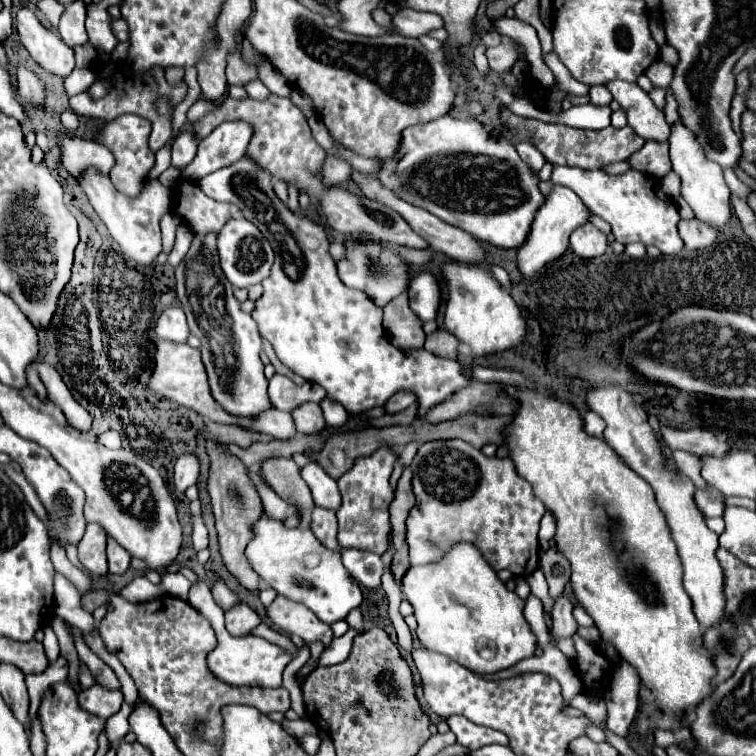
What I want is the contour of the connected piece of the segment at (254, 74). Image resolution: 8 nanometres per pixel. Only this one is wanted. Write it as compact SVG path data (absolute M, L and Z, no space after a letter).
M242 37L238 39L238 51L234 55L230 55L230 67L226 67L226 75L228 75L228 83L230 85L244 87L246 83L258 79L258 71L254 71L254 67L242 67L242 63L238 59L240 43L242 43Z

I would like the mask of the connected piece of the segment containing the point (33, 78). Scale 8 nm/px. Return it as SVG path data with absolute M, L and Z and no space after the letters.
M18 67L16 69L16 85L18 85L18 95L24 101L28 101L28 103L42 103L44 101L44 83L32 71Z

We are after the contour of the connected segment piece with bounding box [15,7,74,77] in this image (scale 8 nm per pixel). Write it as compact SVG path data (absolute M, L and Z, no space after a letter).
M20 9L16 15L15 28L20 42L34 61L46 71L60 77L68 77L74 69L74 51L62 43L52 31L44 27L30 9Z

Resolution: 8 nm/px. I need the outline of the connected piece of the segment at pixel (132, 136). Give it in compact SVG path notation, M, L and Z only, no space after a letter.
M120 115L118 119L112 119L112 121L104 123L102 127L98 127L96 137L94 137L98 143L106 145L114 153L116 163L110 171L110 179L112 179L114 187L128 197L138 197L138 193L144 187L144 179L148 177L148 173L156 161L154 151L148 147L150 127L152 127L152 123L140 115Z

